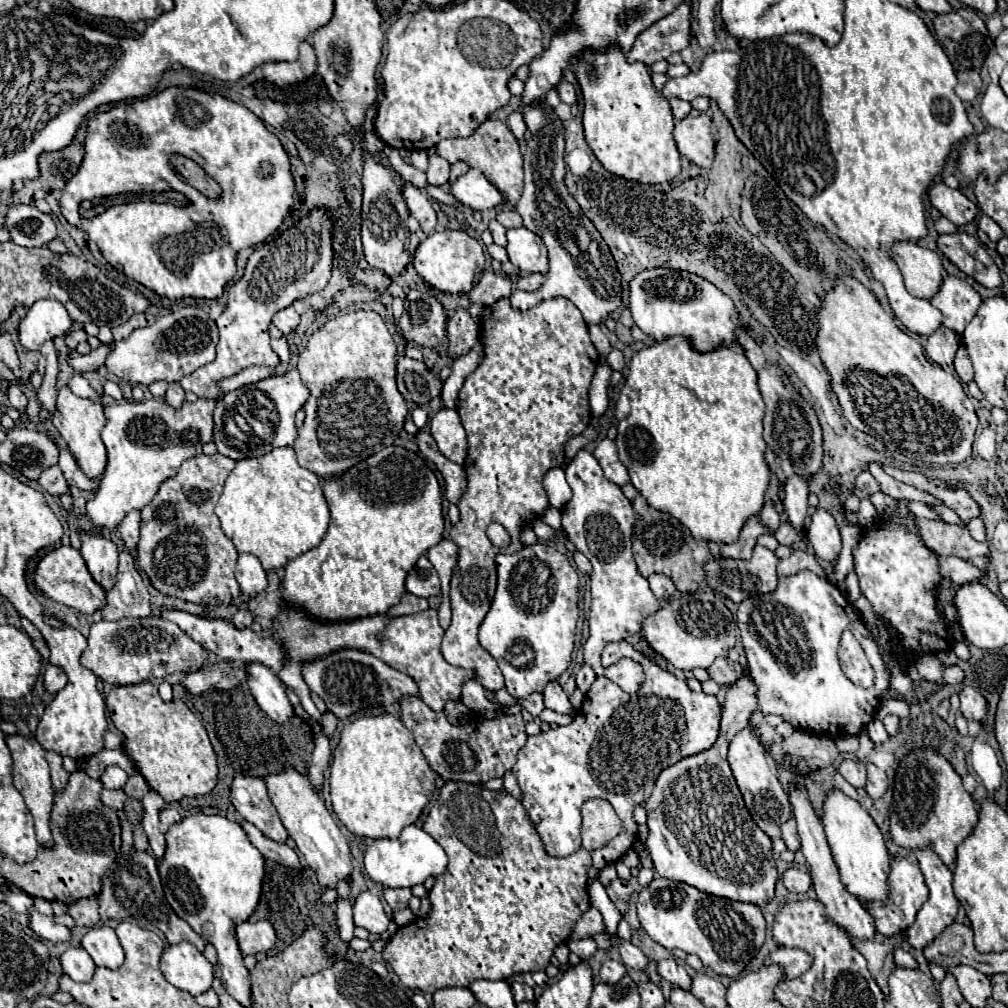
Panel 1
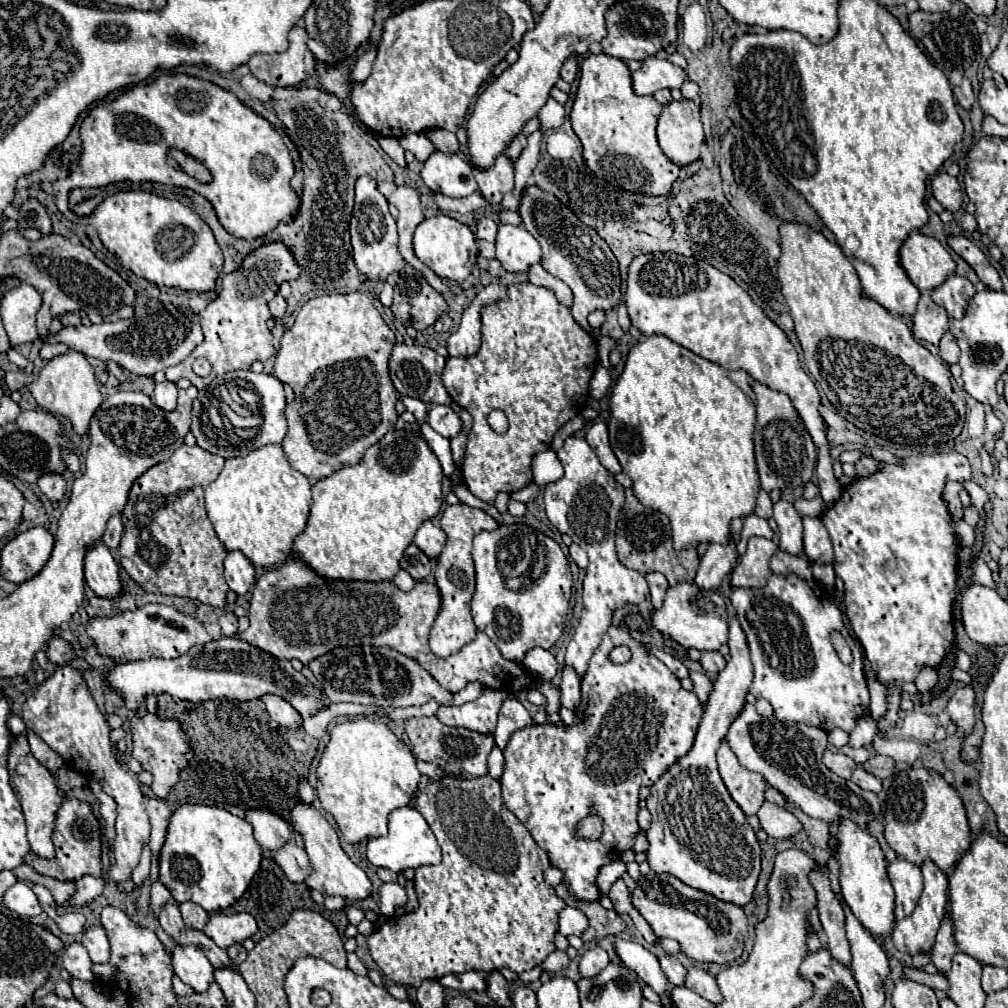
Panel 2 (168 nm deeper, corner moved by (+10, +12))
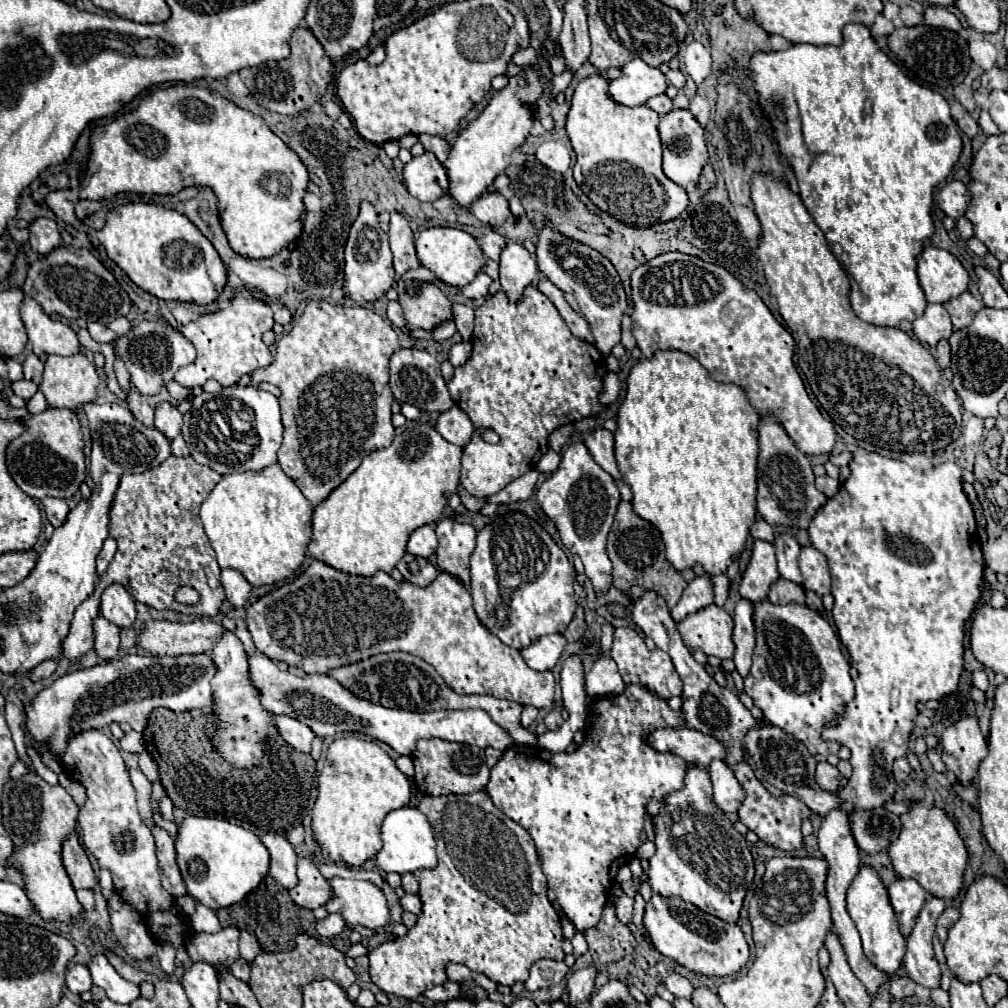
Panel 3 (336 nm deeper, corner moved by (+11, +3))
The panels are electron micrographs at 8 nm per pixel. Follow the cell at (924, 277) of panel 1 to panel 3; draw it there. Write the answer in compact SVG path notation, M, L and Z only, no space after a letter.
M927 245L917 257L917 277L927 303L945 303L967 291L969 273L945 249Z

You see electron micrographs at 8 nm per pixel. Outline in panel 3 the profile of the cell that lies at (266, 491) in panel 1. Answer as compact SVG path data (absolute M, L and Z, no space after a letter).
M273 463L259 471L225 475L201 505L201 521L205 525L205 533L211 541L211 547L217 553L219 567L237 569L255 587L283 583L285 579L293 579L301 571L307 553L307 543L311 539L311 515L313 505L285 475L279 463Z

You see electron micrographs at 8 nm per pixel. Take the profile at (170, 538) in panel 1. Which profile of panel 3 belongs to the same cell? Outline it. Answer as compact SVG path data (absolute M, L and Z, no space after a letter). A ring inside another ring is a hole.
M169 457L161 467L139 475L123 475L113 507L109 535L117 541L117 553L101 577L95 593L77 607L69 635L63 639L63 659L77 661L93 649L91 623L99 615L99 595L111 583L121 583L125 589L135 589L139 601L155 609L173 609L179 613L215 617L225 599L219 581L219 565L209 537L199 519L199 507L221 481L221 475L209 465L197 463L193 457ZM179 587L193 587L199 593L199 603L183 605L175 601Z

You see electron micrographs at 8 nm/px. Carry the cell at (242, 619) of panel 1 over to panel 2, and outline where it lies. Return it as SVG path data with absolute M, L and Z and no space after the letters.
M226 612L220 616L218 620L220 628L222 628L222 636L234 636L238 634L238 618L232 612Z

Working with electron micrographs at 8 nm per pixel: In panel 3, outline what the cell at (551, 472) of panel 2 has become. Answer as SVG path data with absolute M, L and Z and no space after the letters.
M547 451L541 459L539 459L539 463L537 463L537 471L541 473L541 475L553 475L555 471L557 471L557 467L559 467L559 455L555 453L555 451Z

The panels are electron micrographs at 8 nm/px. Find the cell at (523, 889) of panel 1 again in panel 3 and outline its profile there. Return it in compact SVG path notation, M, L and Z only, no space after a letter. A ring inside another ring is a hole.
M475 791L467 795L451 793L441 797L425 795L417 809L427 815L433 827L439 865L435 869L415 873L419 881L419 899L423 903L423 909L417 917L415 927L411 927L405 937L391 939L369 953L371 981L385 993L393 993L405 999L417 999L435 985L441 985L441 971L445 971L449 963L459 963L467 965L473 971L481 971L499 985L513 985L517 981L527 981L531 965L539 959L563 961L565 953L561 951L561 921L545 895L547 891L539 891L539 861L537 853L533 851L535 845L531 843L531 835L507 815L503 815L503 811L493 805L487 791ZM523 855L527 861L537 863L531 869L529 879L533 897L525 911Z

